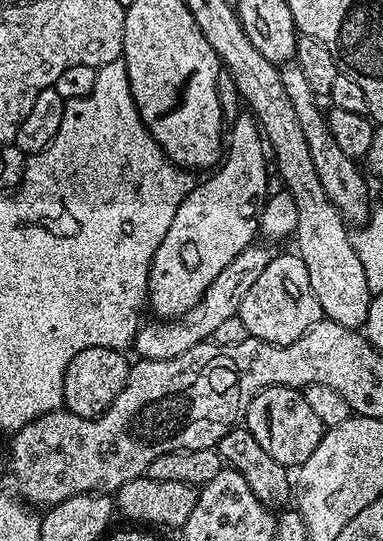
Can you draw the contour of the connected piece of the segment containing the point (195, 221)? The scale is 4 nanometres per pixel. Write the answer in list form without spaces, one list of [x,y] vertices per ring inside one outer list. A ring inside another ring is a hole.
[[[242,114],[226,132],[226,155],[209,180],[197,183],[186,194],[162,246],[152,259],[148,275],[148,303],[161,321],[184,317],[199,304],[219,272],[257,239],[260,209],[270,195],[270,156],[255,116]]]

